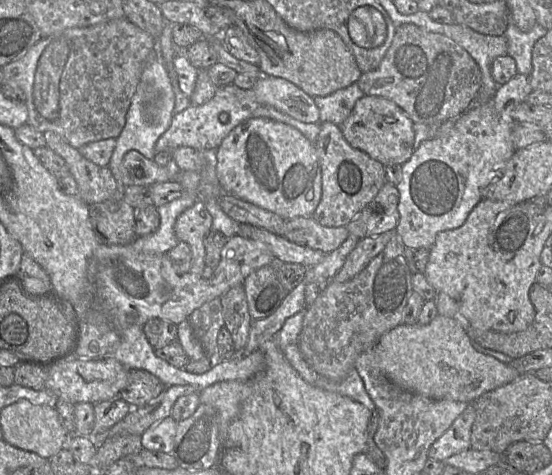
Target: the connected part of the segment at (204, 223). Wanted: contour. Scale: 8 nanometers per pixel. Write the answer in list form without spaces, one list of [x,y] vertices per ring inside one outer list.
[[[197,200],[191,207],[183,211],[177,218],[174,232],[179,241],[187,243],[192,252],[190,272],[202,276],[205,264],[205,237],[212,230],[212,216],[202,200]]]

